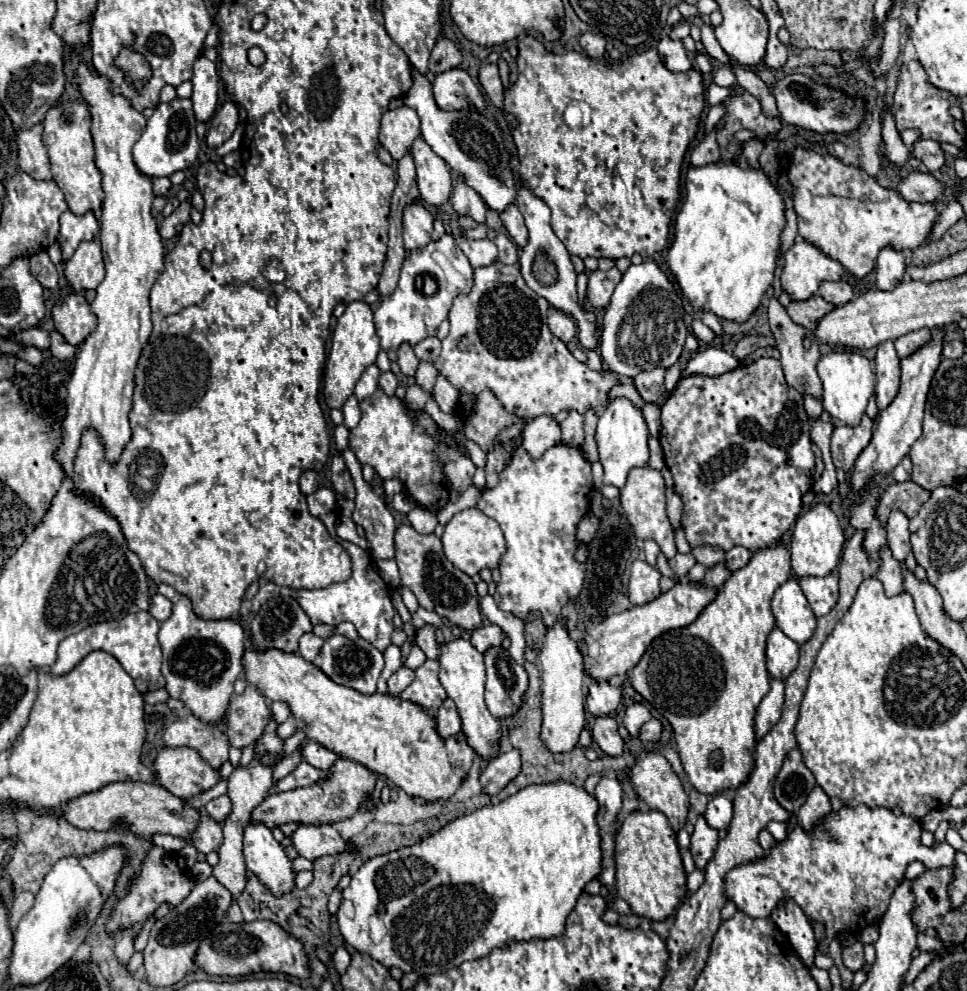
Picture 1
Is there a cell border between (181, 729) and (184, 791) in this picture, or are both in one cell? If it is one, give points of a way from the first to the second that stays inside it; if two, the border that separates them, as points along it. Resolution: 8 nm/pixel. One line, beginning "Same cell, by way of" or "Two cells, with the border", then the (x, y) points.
Two cells, with the border (161, 746), (192, 748), (192, 750), (195, 750), (200, 755), (204, 762), (207, 762), (214, 770), (218, 770)

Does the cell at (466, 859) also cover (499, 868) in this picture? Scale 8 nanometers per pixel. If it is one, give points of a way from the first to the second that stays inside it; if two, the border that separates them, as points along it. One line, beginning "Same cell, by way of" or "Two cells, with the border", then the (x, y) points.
Same cell, by way of (482, 862)

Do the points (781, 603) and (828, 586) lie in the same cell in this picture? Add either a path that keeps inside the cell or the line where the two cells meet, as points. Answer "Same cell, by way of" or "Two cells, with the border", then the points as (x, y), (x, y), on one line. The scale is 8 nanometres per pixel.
Two cells, with the border (798, 579), (800, 588), (804, 596), (806, 596), (806, 600), (810, 603), (810, 608), (812, 608), (812, 612), (814, 612), (814, 616), (817, 619)

